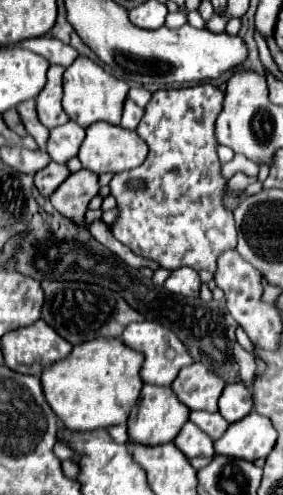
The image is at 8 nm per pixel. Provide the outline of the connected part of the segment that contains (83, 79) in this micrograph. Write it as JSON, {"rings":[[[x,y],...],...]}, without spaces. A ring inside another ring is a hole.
{"rings":[[[79,55],[71,67],[67,67],[63,75],[63,107],[67,115],[77,121],[83,127],[89,127],[95,121],[107,121],[111,125],[119,125],[121,113],[123,113],[123,103],[127,99],[129,85],[113,75],[109,75],[101,65],[91,61],[89,57]]]}

